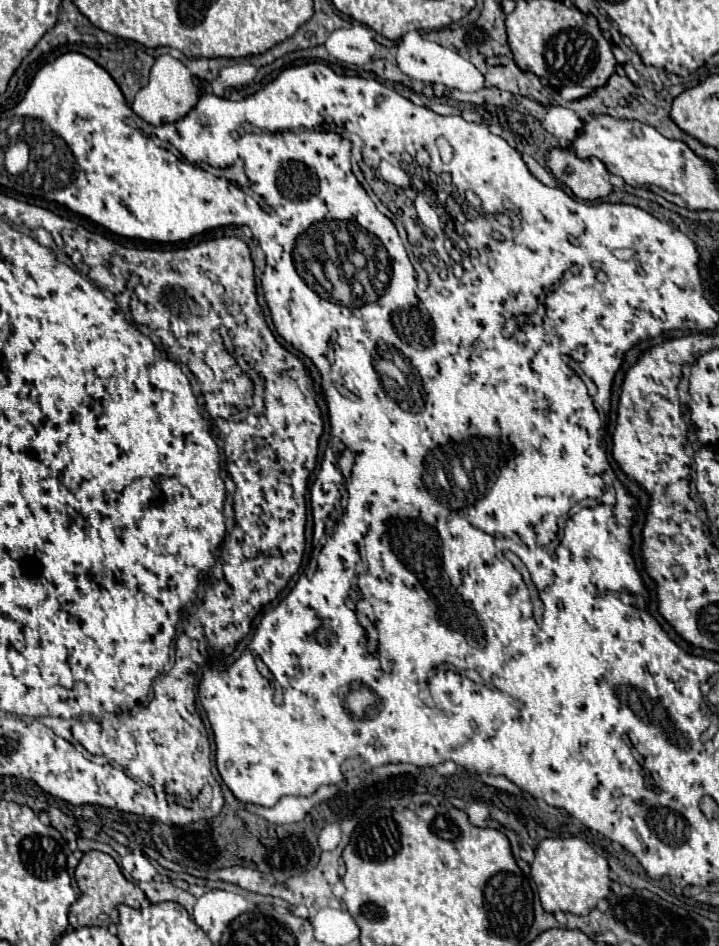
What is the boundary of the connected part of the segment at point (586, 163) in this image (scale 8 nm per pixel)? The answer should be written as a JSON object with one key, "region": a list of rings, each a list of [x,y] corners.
{"region":[[[551,150],[547,166],[577,198],[599,200],[611,194],[609,172],[597,158],[579,158],[573,150]]]}

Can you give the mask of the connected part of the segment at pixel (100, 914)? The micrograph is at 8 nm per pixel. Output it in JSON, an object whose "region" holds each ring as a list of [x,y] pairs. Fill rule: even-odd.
{"region":[[[91,850],[83,854],[83,858],[79,860],[79,866],[75,868],[75,880],[81,890],[81,896],[72,904],[71,913],[76,914],[81,920],[81,926],[105,926],[107,928],[109,924],[117,924],[119,904],[139,908],[141,900],[145,900],[143,890],[121,874],[117,862],[109,854],[103,854],[99,850]]]}

